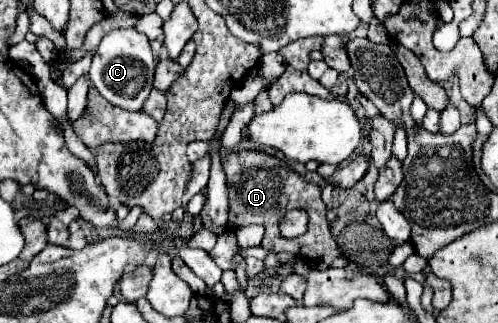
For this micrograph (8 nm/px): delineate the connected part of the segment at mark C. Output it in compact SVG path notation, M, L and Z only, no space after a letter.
M117 29L107 33L99 49L93 55L93 63L89 69L89 77L95 89L113 105L121 109L141 111L143 103L147 101L153 89L153 71L155 71L155 57L149 47L149 39L135 29Z

